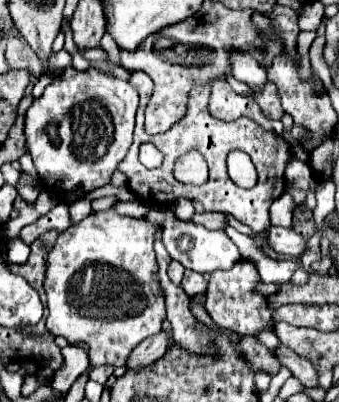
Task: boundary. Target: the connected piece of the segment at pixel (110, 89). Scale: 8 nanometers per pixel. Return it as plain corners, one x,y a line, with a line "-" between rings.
72,66
66,68
60,78
52,80
46,86
44,94
38,100
34,100
34,104
26,112
26,150
32,156
42,186
50,194
60,196
72,192
88,194
94,188
110,184
116,166
122,162
130,148
136,108
138,92
126,80
114,78
98,68
90,68
88,72
78,72

